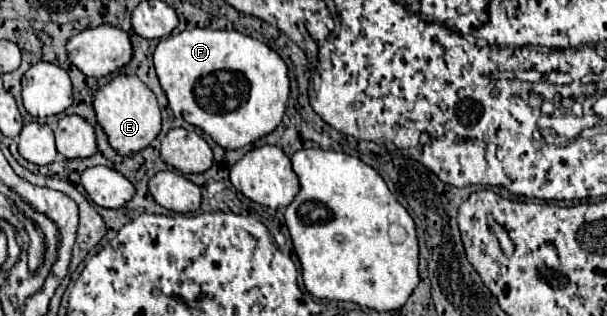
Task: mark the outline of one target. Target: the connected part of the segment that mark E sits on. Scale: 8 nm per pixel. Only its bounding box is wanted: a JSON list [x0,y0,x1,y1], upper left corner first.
[94,74,160,156]

